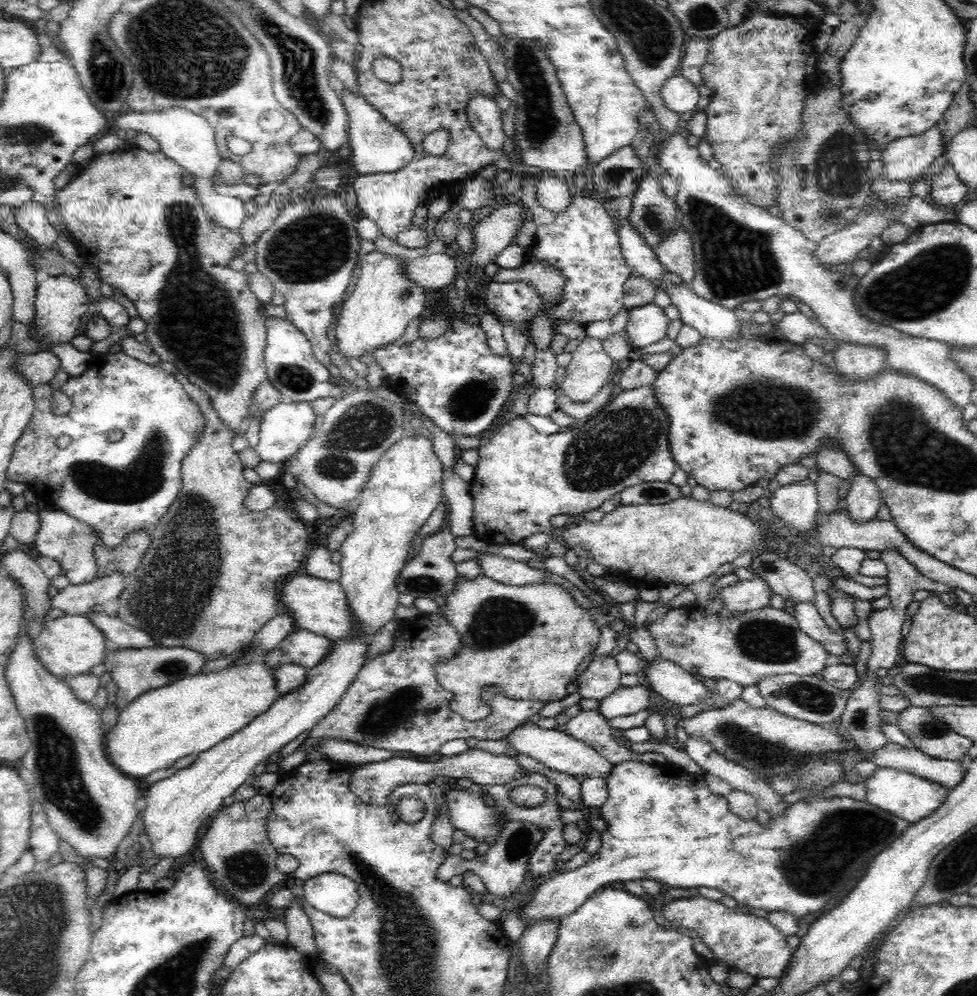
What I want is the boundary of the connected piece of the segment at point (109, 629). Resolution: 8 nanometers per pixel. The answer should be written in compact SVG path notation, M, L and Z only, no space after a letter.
M92 609L87 615L92 625L100 628L106 637L109 651L122 648L154 648L158 647L152 637L134 626L125 624L119 617L111 617L101 609Z

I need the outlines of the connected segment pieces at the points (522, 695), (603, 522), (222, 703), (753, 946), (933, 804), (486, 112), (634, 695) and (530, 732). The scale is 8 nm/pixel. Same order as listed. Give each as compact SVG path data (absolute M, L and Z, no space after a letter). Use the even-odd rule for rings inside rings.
M458 574L454 590L450 594L447 594L445 602L446 605L440 608L440 613L446 618L446 621L452 628L456 628L456 633L460 636L460 645L462 645L462 648L458 650L458 654L454 658L441 660L436 663L436 679L440 683L440 687L453 695L453 699L449 702L449 707L466 720L479 721L490 714L491 707L480 698L481 692L488 687L498 687L504 696L508 696L508 698L513 698L514 700L540 700L546 703L550 700L561 701L568 694L567 687L571 687L572 682L576 679L576 674L593 655L601 640L601 628L596 626L593 617L590 616L586 609L582 609L577 604L575 597L568 589L552 582L512 586L496 582L486 575L469 579L464 575Z
M681 495L680 498L676 500L671 500L666 504L641 504L641 505L619 505L614 510L608 511L604 513L603 518L597 522L590 522L584 519L583 517L571 519L569 524L563 527L558 534L559 539L562 542L565 542L565 546L568 549L574 548L574 546L579 546L580 548L585 548L587 552L589 552L589 558L591 560L595 560L598 564L601 564L603 568L606 570L607 568L616 568L619 574L624 578L623 581L627 582L630 585L636 585L636 587L640 587L643 585L650 586L661 586L667 584L694 584L695 582L700 582L700 580L704 580L704 578L710 577L714 572L716 572L717 568L720 568L722 564L732 564L738 556L742 556L744 552L748 552L748 550L752 550L752 546L759 546L765 550L764 546L764 533L762 533L762 528L758 525L753 519L750 519L748 515L744 513L739 513L738 511L732 511L723 507L716 507L710 503L710 501L698 501L696 498L690 496Z
M254 660L238 667L232 664L232 667L217 672L200 672L169 686L145 692L119 712L115 726L105 734L107 758L126 777L146 777L155 770L171 767L179 758L206 752L272 706L279 696L276 691L276 670L278 667L269 668L263 660Z
M704 896L674 899L662 906L661 912L675 928L688 928L697 932L706 951L713 952L717 964L727 966L730 971L747 972L756 980L779 979L784 969L788 968L793 949L786 944L787 936L764 917L741 913L738 909L731 909Z
M878 767L867 777L866 798L870 804L908 821L910 824L930 816L946 799L948 789L936 782L895 768Z
M472 94L468 100L468 121L470 127L480 136L482 143L492 151L502 151L505 133L501 112L494 98Z
M645 682L633 688L620 687L599 701L597 711L608 721L618 716L630 716L639 710L650 709L648 685Z
M522 723L514 727L504 740L518 751L519 754L526 755L543 764L544 767L560 771L572 776L602 777L604 779L610 776L614 764L606 761L594 748L587 746L584 742L574 739L567 732L558 731L558 729L544 729L537 723Z

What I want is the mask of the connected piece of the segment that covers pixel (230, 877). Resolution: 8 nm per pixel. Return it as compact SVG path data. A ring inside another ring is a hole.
M257 793L250 799L235 800L229 806L223 805L214 814L200 842L202 860L210 869L210 876L215 880L215 888L239 905L261 906L263 898L270 889L279 882L284 882L287 877L276 867L276 858L279 854L272 846L266 832L270 811L269 795Z

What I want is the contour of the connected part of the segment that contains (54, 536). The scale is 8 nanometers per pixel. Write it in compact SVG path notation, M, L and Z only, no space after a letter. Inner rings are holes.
M40 509L37 511L40 528L34 537L34 546L41 555L58 561L60 569L65 570L65 576L70 584L84 584L96 579L97 568L93 548L99 539L93 528L66 514L62 509Z

